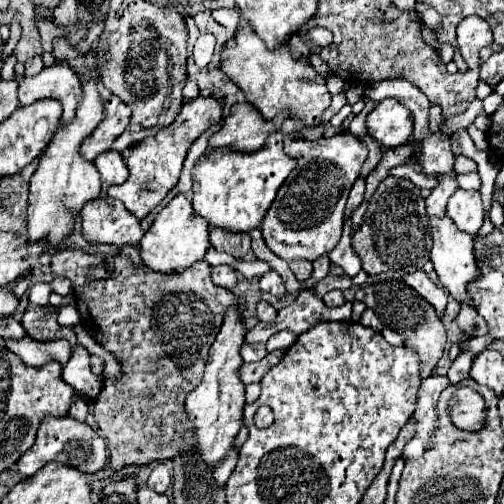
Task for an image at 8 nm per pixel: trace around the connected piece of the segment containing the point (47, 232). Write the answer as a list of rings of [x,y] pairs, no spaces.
[[[58,38],[54,42],[54,56],[56,56],[56,60],[68,62],[80,74],[80,78],[84,82],[84,98],[76,110],[74,122],[60,126],[56,130],[46,152],[40,156],[40,164],[38,164],[36,172],[32,174],[30,200],[28,200],[28,238],[32,242],[44,238],[44,240],[48,240],[48,244],[58,246],[58,244],[62,244],[62,240],[68,234],[72,234],[74,218],[82,210],[84,202],[100,196],[100,174],[92,162],[80,158],[78,148],[80,148],[80,142],[88,134],[92,134],[92,130],[102,120],[104,100],[100,98],[98,88],[96,88],[96,78],[98,78],[96,66],[84,66],[84,60],[82,60],[84,54],[80,50],[72,48],[64,38]]]

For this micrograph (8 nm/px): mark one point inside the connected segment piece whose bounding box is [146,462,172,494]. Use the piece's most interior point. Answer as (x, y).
(159, 480)

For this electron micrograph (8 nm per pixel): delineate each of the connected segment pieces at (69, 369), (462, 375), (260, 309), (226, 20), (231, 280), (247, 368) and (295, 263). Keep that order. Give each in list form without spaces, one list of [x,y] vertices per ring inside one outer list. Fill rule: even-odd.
[[[80,344],[74,346],[72,358],[66,364],[62,376],[80,396],[84,396],[88,400],[94,400],[102,390],[100,376],[90,372],[90,352]]]
[[[464,352],[464,354],[460,354],[460,356],[452,362],[452,366],[450,366],[450,370],[448,370],[448,378],[450,378],[452,384],[458,384],[458,382],[462,382],[462,380],[468,378],[468,370],[470,370],[472,360],[474,360],[474,354]]]
[[[258,302],[258,306],[256,306],[256,318],[260,320],[260,322],[274,322],[276,320],[276,308],[274,306],[270,306],[268,302]]]
[[[214,10],[212,12],[214,20],[222,26],[226,26],[228,30],[235,33],[240,26],[240,14],[236,10]]]
[[[214,266],[212,268],[212,282],[216,286],[232,290],[236,286],[236,270],[230,266]]]
[[[266,356],[264,360],[258,360],[258,362],[252,362],[252,364],[248,364],[248,362],[244,362],[242,366],[240,366],[240,380],[244,382],[244,386],[248,386],[248,384],[252,384],[252,382],[260,382],[262,380],[262,376],[268,372],[272,368],[272,362],[270,362],[270,358]]]
[[[292,260],[290,268],[300,282],[306,282],[312,276],[312,262],[308,262],[308,260]]]

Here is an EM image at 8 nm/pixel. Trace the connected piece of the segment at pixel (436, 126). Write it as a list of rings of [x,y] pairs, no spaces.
[[[432,104],[432,106],[430,106],[428,126],[430,126],[430,130],[432,130],[432,132],[438,132],[438,130],[440,130],[440,124],[442,124],[442,110],[440,110],[440,106]]]

